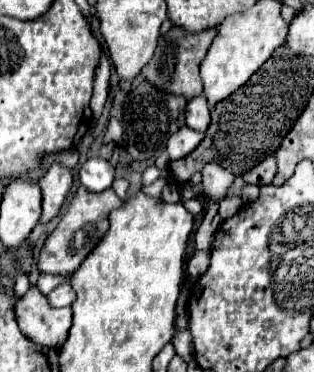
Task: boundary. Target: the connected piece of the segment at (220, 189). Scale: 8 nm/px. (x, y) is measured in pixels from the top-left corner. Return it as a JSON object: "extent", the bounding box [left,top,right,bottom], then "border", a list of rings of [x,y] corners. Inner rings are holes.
{"extent":[201,162,235,206],"border":[[[215,162],[207,164],[201,174],[203,174],[203,186],[207,190],[207,202],[205,202],[205,206],[209,206],[211,200],[225,198],[227,188],[235,180],[235,174],[231,170],[227,170],[227,168],[223,168],[223,166],[215,164]]]}

